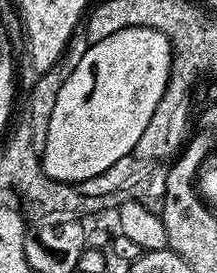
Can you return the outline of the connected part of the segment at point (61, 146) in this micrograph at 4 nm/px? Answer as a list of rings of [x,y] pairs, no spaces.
[[[155,28],[119,29],[119,33],[111,33],[111,37],[90,42],[83,59],[58,90],[57,100],[47,111],[49,130],[45,133],[45,153],[43,149],[40,156],[41,167],[47,177],[68,184],[72,181],[81,183],[95,177],[99,171],[109,169],[123,155],[130,154],[131,148],[150,124],[151,117],[155,116],[156,106],[174,71],[172,45],[168,37]]]

